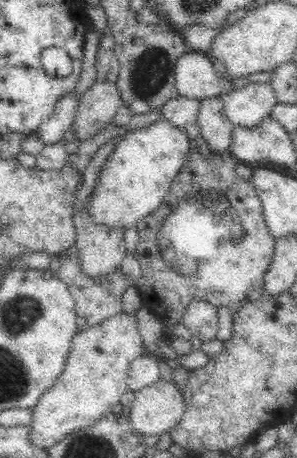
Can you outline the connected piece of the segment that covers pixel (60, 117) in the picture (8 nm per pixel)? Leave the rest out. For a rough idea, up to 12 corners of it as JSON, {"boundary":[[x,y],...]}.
{"boundary":[[75,91],[57,100],[35,132],[45,145],[63,140],[73,125]]}

